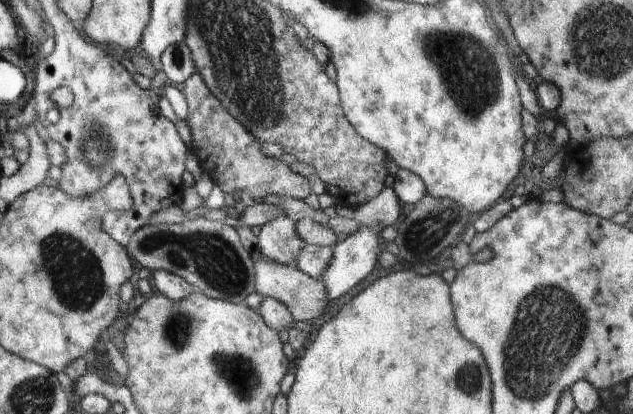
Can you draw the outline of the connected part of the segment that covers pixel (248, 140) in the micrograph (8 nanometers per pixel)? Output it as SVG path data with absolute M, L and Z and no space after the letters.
M195 72L183 85L188 101L188 118L193 134L193 152L201 167L221 186L222 192L241 191L246 202L256 197L285 196L303 200L312 193L309 180L293 173L285 162L263 154L260 141L211 93L199 72Z

